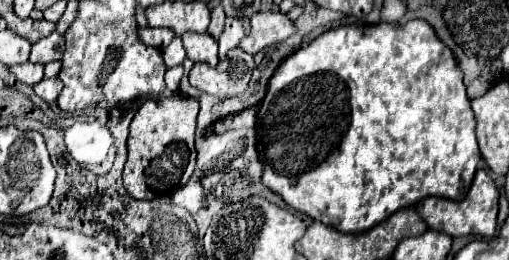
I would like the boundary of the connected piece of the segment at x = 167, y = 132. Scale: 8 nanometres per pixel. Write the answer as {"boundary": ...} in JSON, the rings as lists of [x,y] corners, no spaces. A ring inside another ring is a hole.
{"boundary":[[[184,95],[174,97],[158,97],[148,99],[140,105],[136,117],[130,125],[128,135],[128,161],[122,173],[124,187],[134,199],[148,199],[152,193],[148,193],[148,185],[144,185],[144,173],[148,173],[148,165],[168,149],[168,145],[188,145],[188,149],[194,149],[194,127],[196,127],[196,115],[198,105],[194,99]]]}

